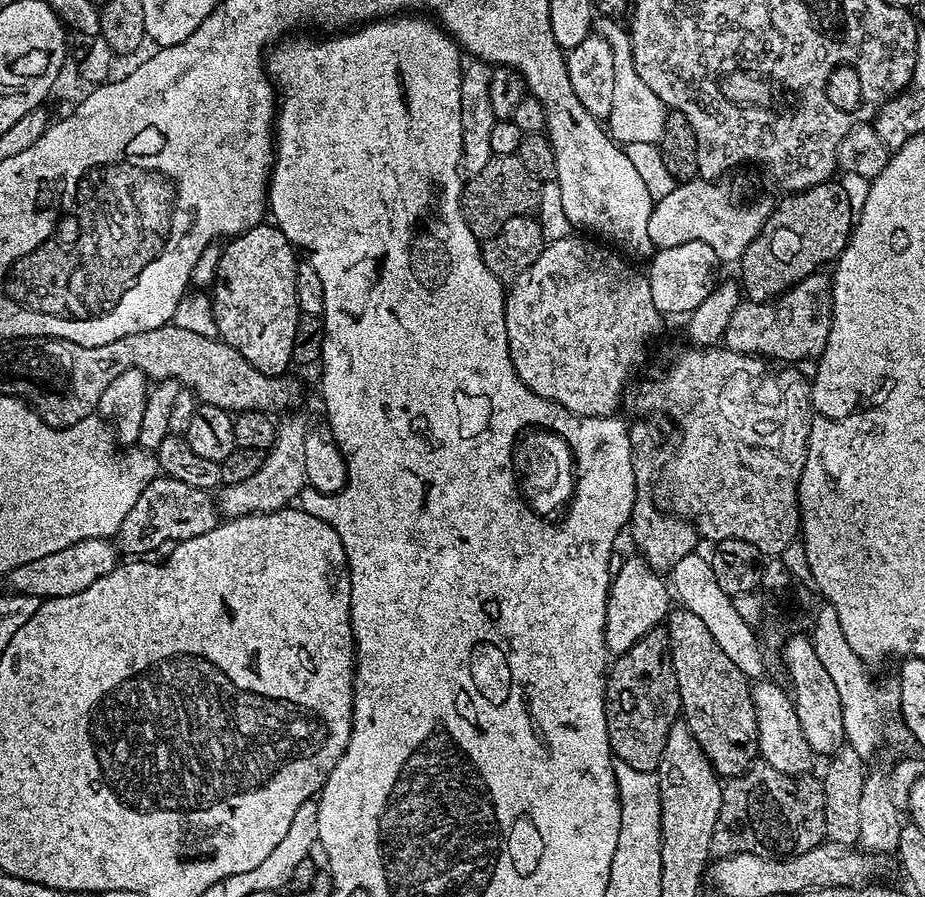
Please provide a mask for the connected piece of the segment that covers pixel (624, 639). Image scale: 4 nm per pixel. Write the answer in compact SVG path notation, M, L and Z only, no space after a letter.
M632 554L617 572L615 569L612 587L608 589L608 609L604 627L604 640L608 643L609 653L624 652L634 646L634 642L647 636L649 630L661 627L670 611L668 596L670 598L670 588L665 577L655 572L639 555Z

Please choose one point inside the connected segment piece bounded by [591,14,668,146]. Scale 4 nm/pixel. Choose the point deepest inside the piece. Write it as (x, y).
(638, 115)

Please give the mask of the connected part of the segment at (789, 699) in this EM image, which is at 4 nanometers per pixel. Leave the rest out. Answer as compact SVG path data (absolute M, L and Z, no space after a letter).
M770 678L757 679L751 687L754 718L758 722L756 746L759 759L774 766L774 770L782 770L782 774L803 776L811 773L814 755L805 735L802 734L793 697L787 691L784 693Z

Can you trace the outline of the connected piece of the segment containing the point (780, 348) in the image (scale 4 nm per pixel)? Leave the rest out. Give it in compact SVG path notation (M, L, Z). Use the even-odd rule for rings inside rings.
M823 271L810 274L802 278L792 288L787 288L782 295L774 300L763 300L761 304L742 302L734 310L730 322L726 326L722 337L723 347L730 351L751 353L757 358L773 356L780 362L798 362L794 360L808 360L818 358L824 353L824 347L830 336L832 325L832 278Z

